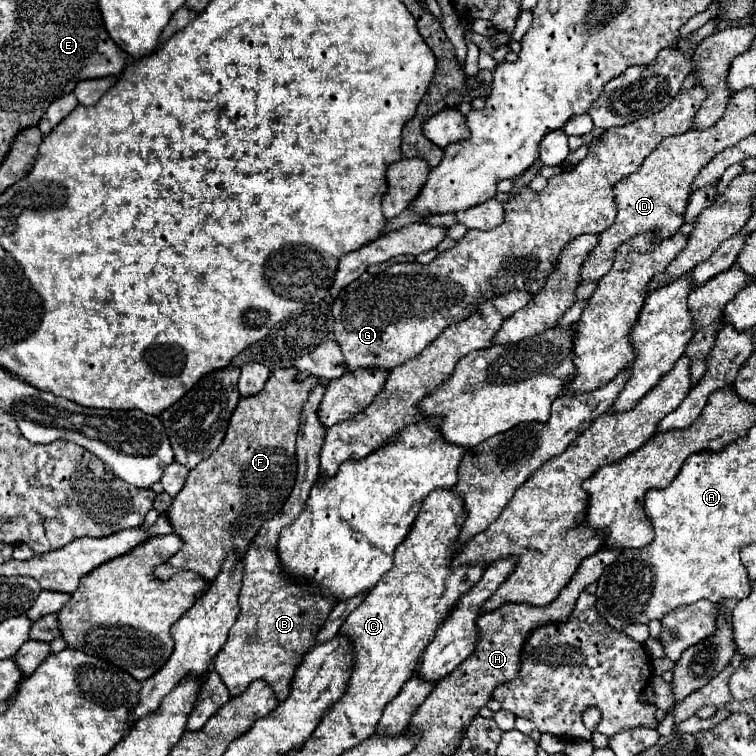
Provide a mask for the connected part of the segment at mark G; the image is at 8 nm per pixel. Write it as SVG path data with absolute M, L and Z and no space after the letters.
M694 86L674 96L670 106L658 112L656 116L636 120L632 124L626 124L624 128L612 128L604 132L598 142L588 146L588 156L576 168L572 168L570 172L566 170L560 176L552 176L548 180L548 186L540 194L526 188L524 192L504 202L506 218L500 226L488 232L468 230L466 236L460 242L456 242L452 250L438 254L438 258L428 266L420 262L392 264L388 270L376 276L366 272L356 282L348 284L332 302L334 334L346 358L348 370L396 368L406 360L418 356L442 332L442 328L466 320L478 308L480 302L492 300L494 296L502 296L512 290L526 290L538 294L546 284L548 276L556 270L560 252L570 240L574 240L578 234L600 234L614 222L618 214L614 204L614 186L628 174L636 172L642 166L644 158L662 142L662 138L690 130L692 118L706 96L708 96L706 88Z

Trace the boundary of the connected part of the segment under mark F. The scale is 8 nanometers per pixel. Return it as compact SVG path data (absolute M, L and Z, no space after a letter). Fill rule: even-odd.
M296 368L276 370L270 374L260 396L252 396L252 400L240 400L240 404L236 406L236 412L232 414L226 438L220 444L220 448L208 460L200 462L194 470L190 470L184 488L176 494L168 510L170 524L174 532L182 536L184 546L176 556L172 556L172 560L168 560L166 564L154 570L156 578L170 580L176 572L194 570L202 574L208 582L212 582L218 576L226 554L230 550L244 554L248 544L260 530L260 526L266 520L270 520L276 512L280 512L296 482L298 462L294 454L294 444L296 444L296 434L300 424L300 412L304 402L308 400L308 394L318 384L318 378L296 380L296 376L298 376Z

